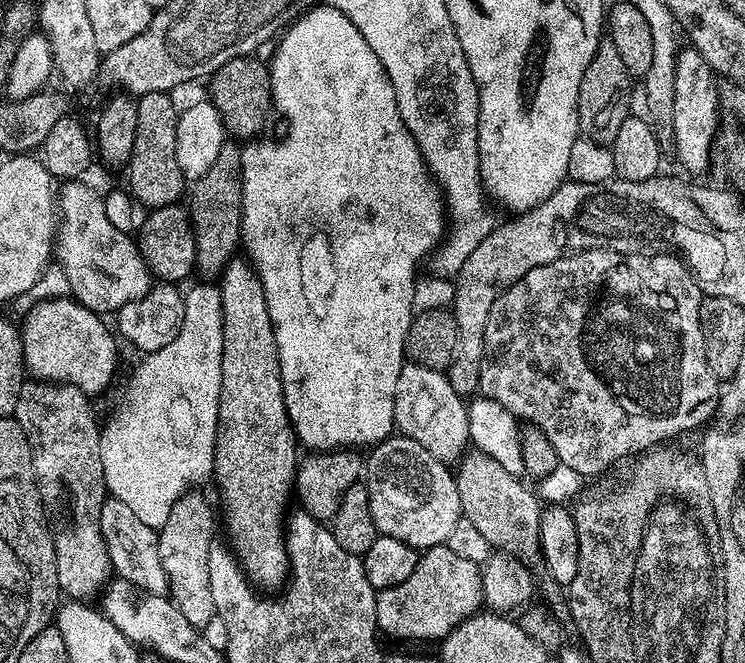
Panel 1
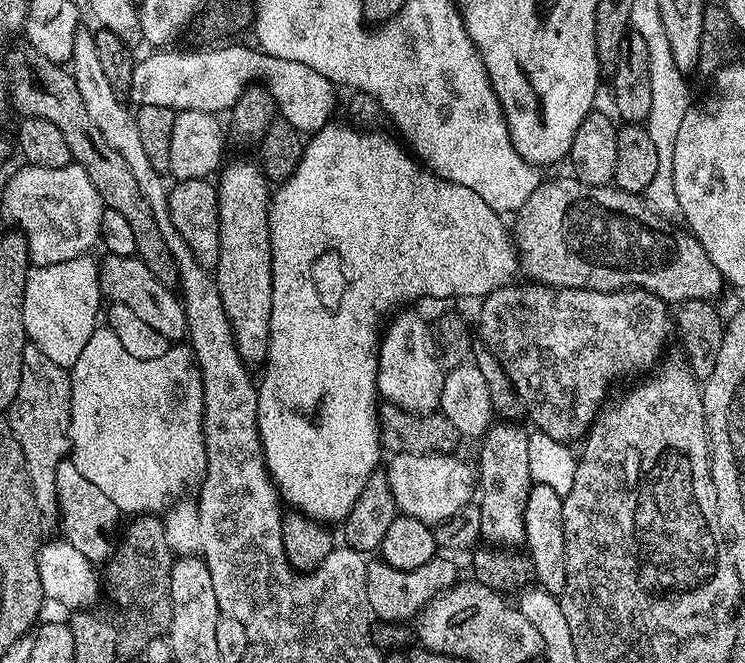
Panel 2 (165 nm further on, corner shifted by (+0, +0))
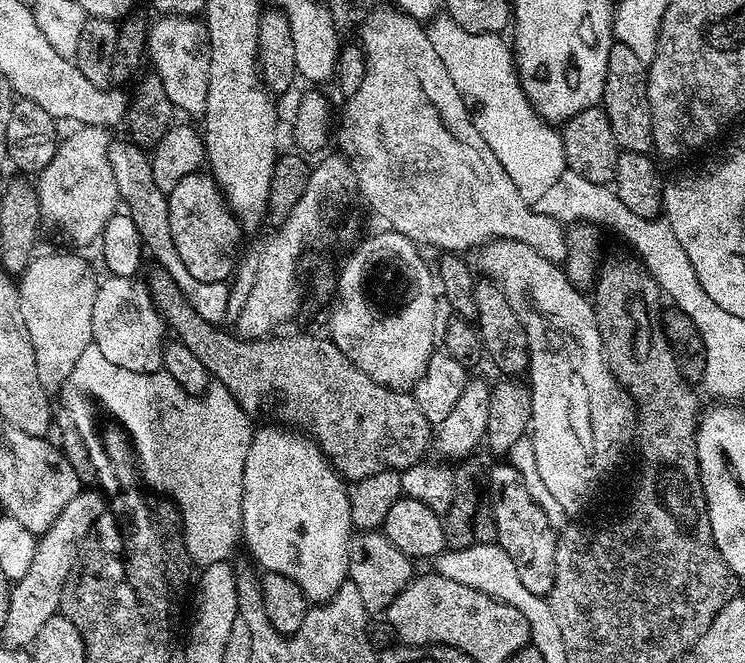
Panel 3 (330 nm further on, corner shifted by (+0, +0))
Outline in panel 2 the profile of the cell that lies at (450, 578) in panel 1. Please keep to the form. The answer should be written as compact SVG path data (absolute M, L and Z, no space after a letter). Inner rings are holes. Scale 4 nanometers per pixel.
M437 554L433 560L418 566L418 570L394 570L386 561L372 558L367 561L366 596L373 617L376 620L411 621L419 616L422 609L433 600L437 594L457 583L456 568L443 555Z

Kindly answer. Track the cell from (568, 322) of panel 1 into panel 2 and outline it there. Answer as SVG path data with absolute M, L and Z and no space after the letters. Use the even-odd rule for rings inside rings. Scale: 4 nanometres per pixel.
M513 282L506 285L505 288L494 290L490 295L483 297L481 304L484 305L480 308L479 339L491 350L494 358L498 358L498 362L502 362L506 374L510 374L510 382L514 382L514 390L518 390L518 394L524 403L527 419L529 421L532 419L536 423L535 427L539 431L550 434L550 438L565 442L573 442L572 440L576 439L576 441L579 441L587 433L588 429L592 427L593 420L600 415L602 405L609 399L608 387L615 380L620 380L623 376L632 376L635 372L646 371L644 373L647 373L649 370L657 367L658 361L665 355L665 353L663 354L664 343L671 336L673 339L674 336L673 313L670 311L669 305L662 298L644 291L643 288L634 288L622 292L599 292L589 288L549 288L548 285L539 282L520 283Z

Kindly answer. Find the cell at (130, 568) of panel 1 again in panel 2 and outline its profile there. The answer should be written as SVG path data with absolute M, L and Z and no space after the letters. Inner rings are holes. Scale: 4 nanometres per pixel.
M68 458L60 463L56 471L56 507L60 528L64 531L61 532L63 539L67 540L70 546L74 546L74 550L86 554L88 560L107 561L114 551L113 537L111 540L108 535L117 531L122 514L114 506L114 502L110 502L110 498L106 498L106 494L102 494L102 490L94 486L94 482L89 482L88 479L82 478L82 474L78 474L78 470Z

